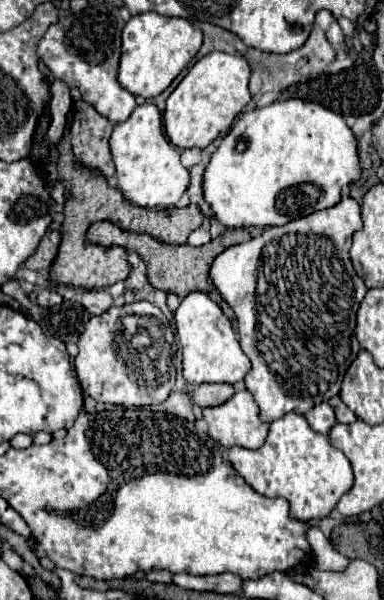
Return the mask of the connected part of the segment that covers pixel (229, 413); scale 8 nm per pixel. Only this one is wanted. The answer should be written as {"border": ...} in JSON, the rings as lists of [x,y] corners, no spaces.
{"border":[[[245,388],[237,390],[225,404],[203,408],[203,420],[207,422],[209,436],[215,442],[219,442],[223,448],[241,446],[241,448],[255,450],[255,448],[259,448],[265,442],[265,436],[267,436],[267,430],[269,430],[269,426],[265,422],[261,422],[259,408],[257,408],[253,396]]]}

